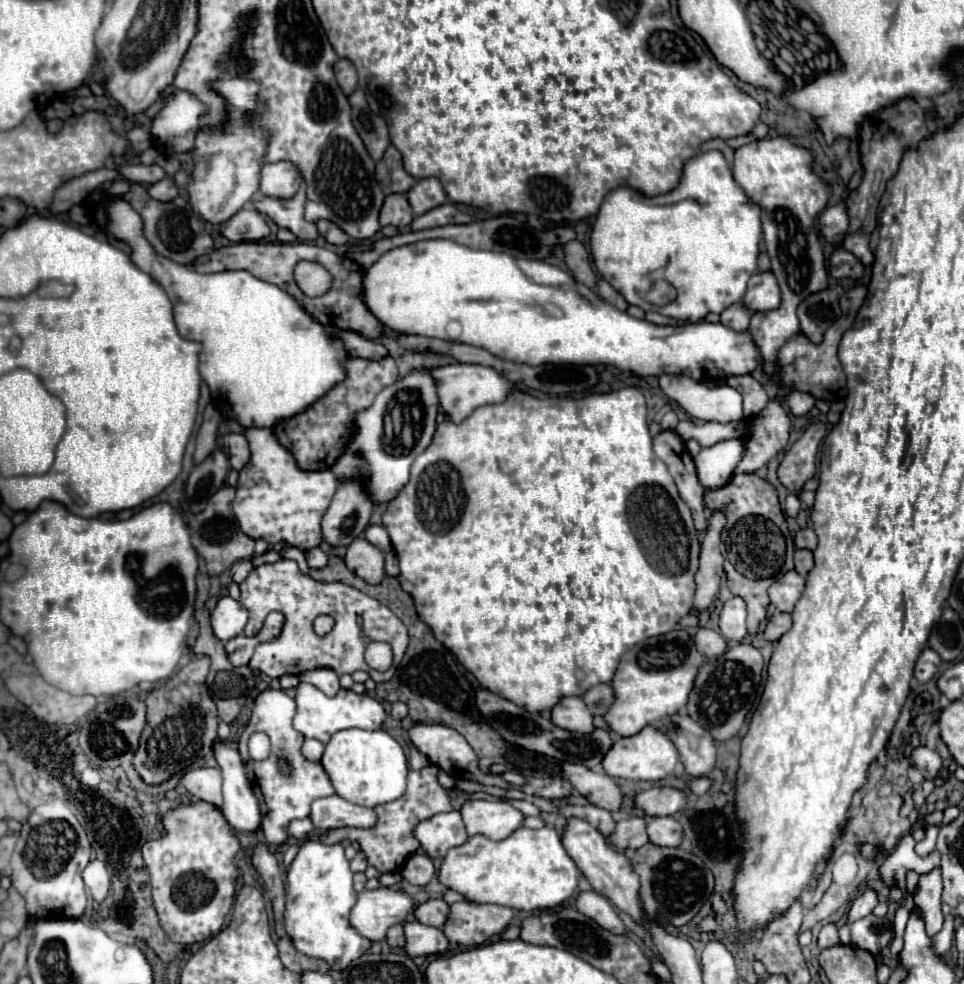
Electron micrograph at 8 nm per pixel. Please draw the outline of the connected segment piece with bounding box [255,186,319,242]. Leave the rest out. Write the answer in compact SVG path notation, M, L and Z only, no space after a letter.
M305 188L287 200L281 198L263 198L257 202L257 210L261 214L267 214L271 220L275 220L277 226L289 228L301 242L315 242L319 238L319 232L315 234L315 222L307 222L303 216L303 204L305 204Z

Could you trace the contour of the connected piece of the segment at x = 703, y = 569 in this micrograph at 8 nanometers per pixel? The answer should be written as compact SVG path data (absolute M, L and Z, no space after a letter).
M715 510L709 518L709 526L705 530L705 538L701 544L701 560L699 560L699 572L695 574L695 612L703 612L715 594L719 592L721 576L725 574L723 570L723 556L719 552L719 540L721 540L721 530L727 524L725 512Z

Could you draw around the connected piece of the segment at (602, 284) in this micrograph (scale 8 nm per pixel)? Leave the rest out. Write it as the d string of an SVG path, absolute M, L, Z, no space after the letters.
M599 280L599 282L597 282L597 294L599 294L601 298L609 300L609 302L611 302L613 306L617 306L619 310L627 310L627 308L629 308L627 300L625 300L607 280Z

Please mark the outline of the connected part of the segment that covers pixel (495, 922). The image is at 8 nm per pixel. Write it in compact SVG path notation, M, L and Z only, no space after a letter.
M451 904L449 918L443 926L447 938L461 946L479 946L501 934L513 918L513 910L497 904Z

